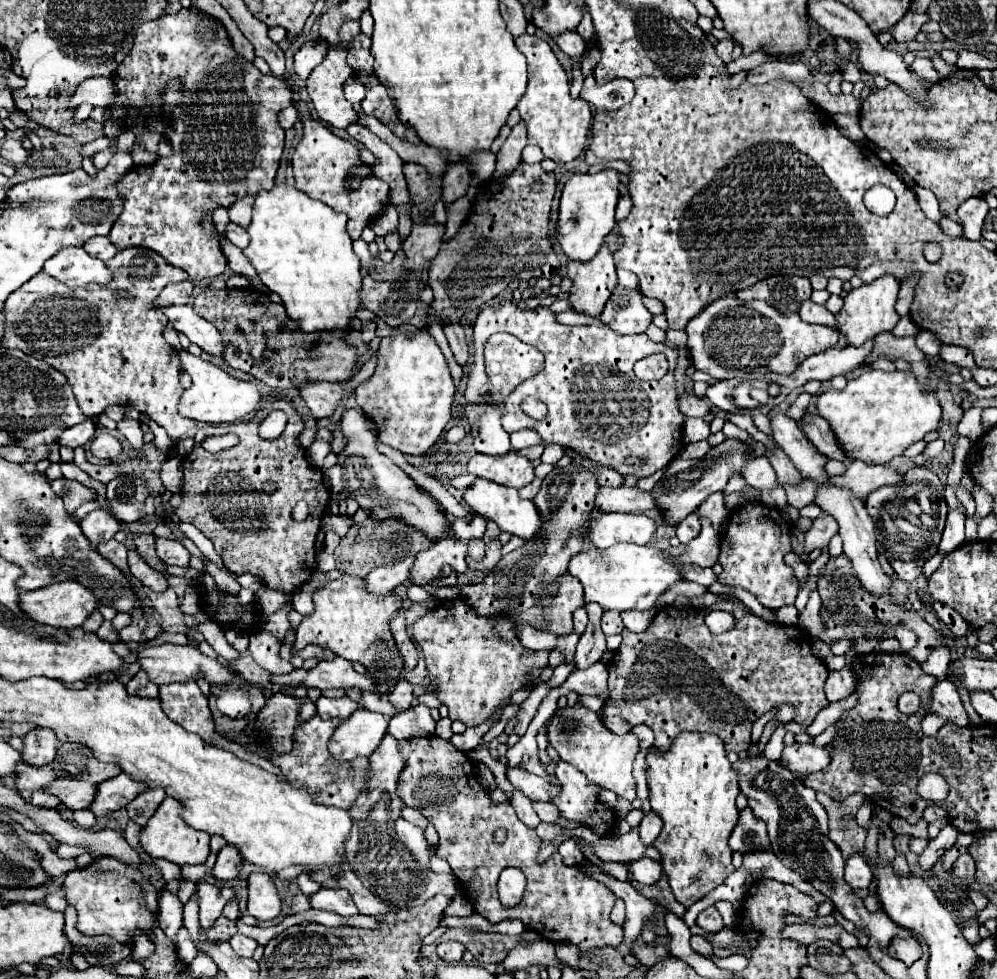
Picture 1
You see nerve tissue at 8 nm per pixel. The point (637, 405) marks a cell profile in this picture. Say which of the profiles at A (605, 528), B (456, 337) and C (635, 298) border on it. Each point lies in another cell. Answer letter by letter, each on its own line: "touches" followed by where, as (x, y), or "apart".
A: apart
B: touches (471, 356)
C: touches (624, 334)

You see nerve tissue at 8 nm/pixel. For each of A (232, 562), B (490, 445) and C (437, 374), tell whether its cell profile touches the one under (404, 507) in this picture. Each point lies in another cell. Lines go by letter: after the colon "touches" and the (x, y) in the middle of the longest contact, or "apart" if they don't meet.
A: touches (326, 484)
B: apart
C: touches (372, 423)

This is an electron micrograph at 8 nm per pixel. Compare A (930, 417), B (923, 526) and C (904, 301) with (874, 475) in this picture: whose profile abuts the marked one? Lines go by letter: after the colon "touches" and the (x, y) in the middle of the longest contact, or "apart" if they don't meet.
A: touches (871, 463)
B: touches (883, 486)
C: apart

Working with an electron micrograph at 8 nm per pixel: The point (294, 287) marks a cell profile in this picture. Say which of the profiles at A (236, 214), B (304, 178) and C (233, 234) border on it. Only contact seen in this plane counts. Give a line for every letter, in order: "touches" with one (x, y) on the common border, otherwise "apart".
A: touches (251, 213)
B: touches (330, 207)
C: touches (248, 238)

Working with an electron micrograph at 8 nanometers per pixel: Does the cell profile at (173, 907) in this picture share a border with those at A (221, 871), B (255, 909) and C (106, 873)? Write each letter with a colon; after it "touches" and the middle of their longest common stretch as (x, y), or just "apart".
A: apart
B: apart
C: touches (157, 907)

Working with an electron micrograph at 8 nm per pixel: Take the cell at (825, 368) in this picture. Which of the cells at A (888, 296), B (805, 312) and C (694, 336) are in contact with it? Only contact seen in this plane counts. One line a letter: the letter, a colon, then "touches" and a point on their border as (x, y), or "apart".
A: touches (861, 345)
B: apart
C: touches (802, 362)

